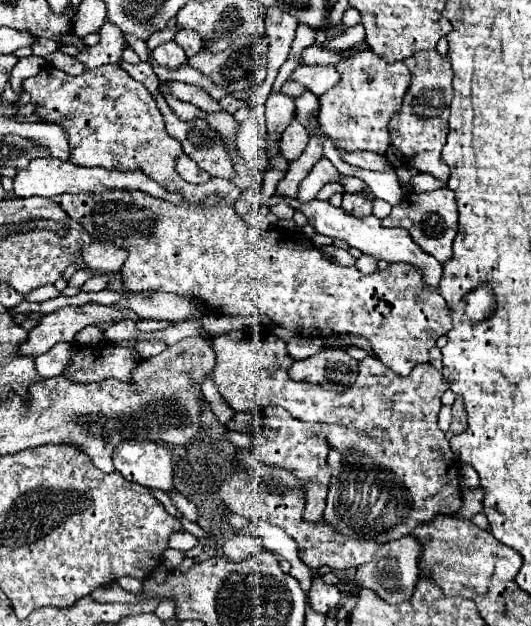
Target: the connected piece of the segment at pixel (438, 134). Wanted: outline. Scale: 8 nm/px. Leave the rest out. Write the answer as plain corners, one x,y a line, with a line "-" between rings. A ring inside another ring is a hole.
432,49
432,51
416,53
416,57
408,57
408,61
404,63
412,73
412,83
404,97
402,109
390,121
392,145
404,153
408,165
416,167
422,173
432,173
434,177
446,181
450,169
442,161
440,153
448,135
448,117
450,117
450,101
452,101
450,61
442,57
436,49

